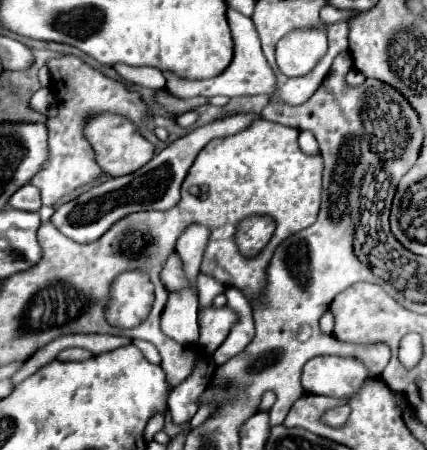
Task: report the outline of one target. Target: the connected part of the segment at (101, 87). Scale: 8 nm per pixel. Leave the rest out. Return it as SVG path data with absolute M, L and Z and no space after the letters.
M62 56L62 58L50 60L50 74L52 74L50 88L54 90L56 98L60 100L58 102L60 114L56 118L48 120L50 156L48 156L46 164L42 166L42 170L36 174L36 180L32 180L32 184L42 194L44 206L54 206L64 194L76 190L82 184L90 184L92 180L96 180L100 176L102 170L94 162L94 150L82 134L84 122L90 114L96 114L96 112L124 114L136 126L140 126L140 122L144 120L144 114L146 114L146 106L138 92L130 92L118 80L106 78L104 74L90 68L76 56Z

